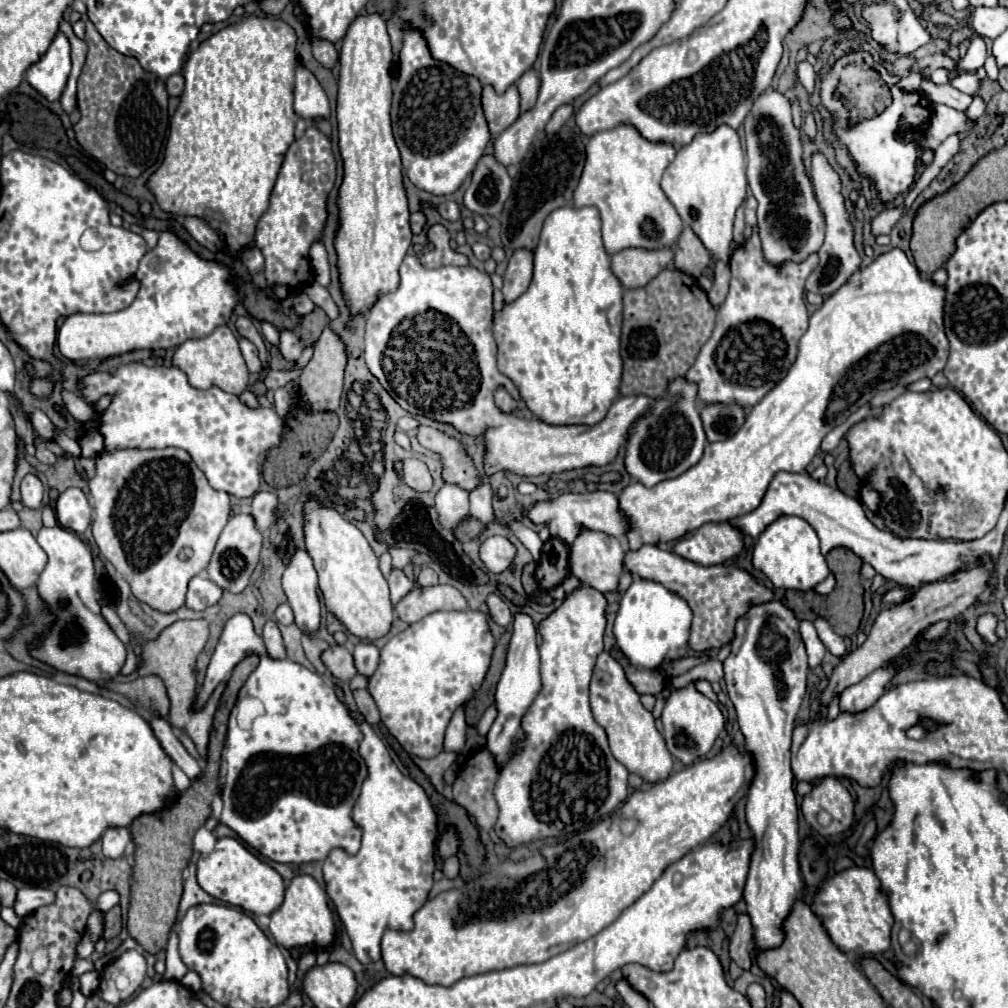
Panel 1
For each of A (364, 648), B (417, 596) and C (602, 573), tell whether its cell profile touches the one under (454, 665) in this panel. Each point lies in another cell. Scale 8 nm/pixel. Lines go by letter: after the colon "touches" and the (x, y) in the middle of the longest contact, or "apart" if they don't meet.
A: touches (377, 664)
B: touches (437, 611)
C: apart

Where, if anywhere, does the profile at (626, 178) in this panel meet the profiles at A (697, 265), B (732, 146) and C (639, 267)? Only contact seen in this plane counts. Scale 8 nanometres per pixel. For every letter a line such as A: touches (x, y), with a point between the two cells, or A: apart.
A: touches (678, 237)
B: touches (665, 193)
C: touches (642, 248)

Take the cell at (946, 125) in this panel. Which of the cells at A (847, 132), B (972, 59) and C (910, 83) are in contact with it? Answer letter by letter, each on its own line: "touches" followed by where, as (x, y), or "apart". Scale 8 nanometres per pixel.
A: touches (925, 128)
B: apart
C: apart

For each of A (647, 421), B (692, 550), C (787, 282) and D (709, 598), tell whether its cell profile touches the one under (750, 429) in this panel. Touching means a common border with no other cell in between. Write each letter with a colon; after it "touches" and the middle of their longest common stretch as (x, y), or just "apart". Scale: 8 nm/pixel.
A: touches (672, 477)
B: touches (699, 527)
C: touches (789, 368)
D: touches (644, 545)

